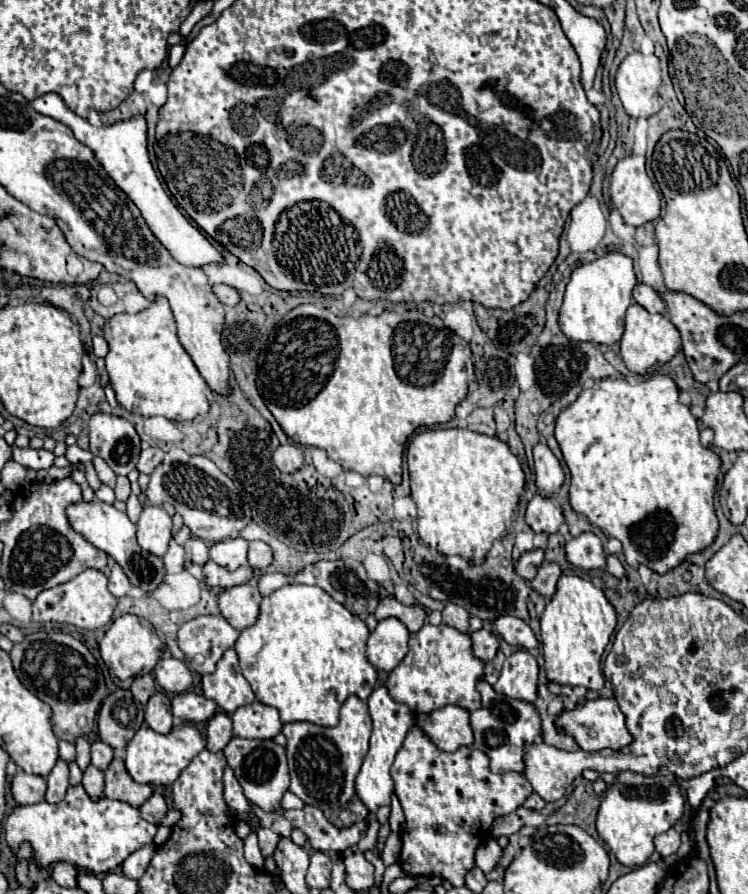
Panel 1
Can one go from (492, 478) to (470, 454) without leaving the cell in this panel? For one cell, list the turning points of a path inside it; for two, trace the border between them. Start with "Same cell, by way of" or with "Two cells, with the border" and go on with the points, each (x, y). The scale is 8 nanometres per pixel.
Same cell, by way of (492, 477), (468, 468)

